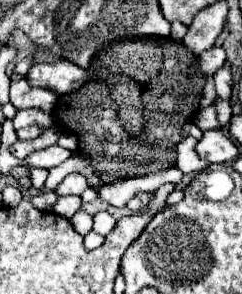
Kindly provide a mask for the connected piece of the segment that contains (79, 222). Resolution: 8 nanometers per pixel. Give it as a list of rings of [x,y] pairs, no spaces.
[[[77,211],[69,221],[71,221],[71,225],[73,225],[81,235],[87,235],[87,233],[91,231],[91,227],[93,227],[93,217],[91,217],[89,213],[85,213],[85,211]]]

